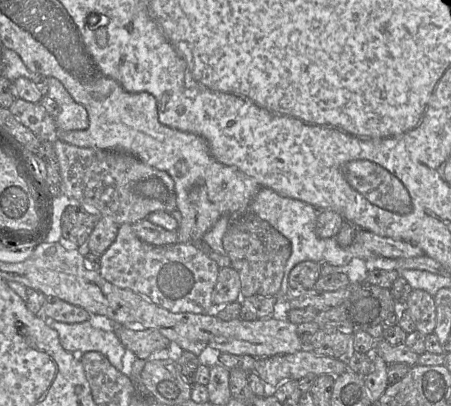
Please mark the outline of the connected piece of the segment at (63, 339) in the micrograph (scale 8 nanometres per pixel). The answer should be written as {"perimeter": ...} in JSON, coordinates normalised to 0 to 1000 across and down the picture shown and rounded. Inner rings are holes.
{"perimeter":[[[102,786],[102,796],[129,820],[133,847],[146,865],[162,872],[220,867],[257,909],[271,914],[271,882],[279,857],[255,818],[208,808],[195,791],[151,798]]]}

